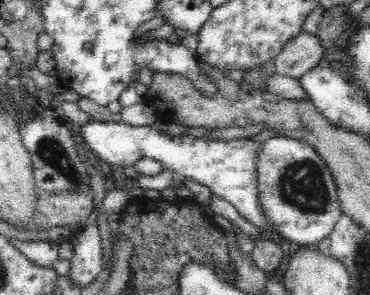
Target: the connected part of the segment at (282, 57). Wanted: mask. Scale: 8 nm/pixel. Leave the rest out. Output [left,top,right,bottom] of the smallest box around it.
[273,31,322,79]

